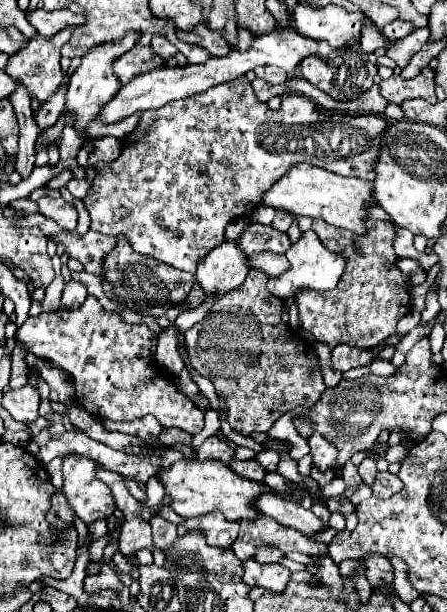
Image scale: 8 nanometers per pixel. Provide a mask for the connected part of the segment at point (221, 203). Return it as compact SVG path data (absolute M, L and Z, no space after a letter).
M245 76L217 84L187 100L175 100L163 108L143 112L139 126L123 142L121 156L111 164L97 164L99 174L93 180L91 192L83 198L91 216L89 228L107 236L125 236L135 252L195 274L199 260L223 242L225 226L251 216L263 202L263 192L267 192L287 168L307 162L341 176L373 180L375 168L371 168L371 164L375 164L375 156L379 156L383 128L387 128L383 116L323 112L323 108L299 94L283 96L281 108L271 110L257 100Z

